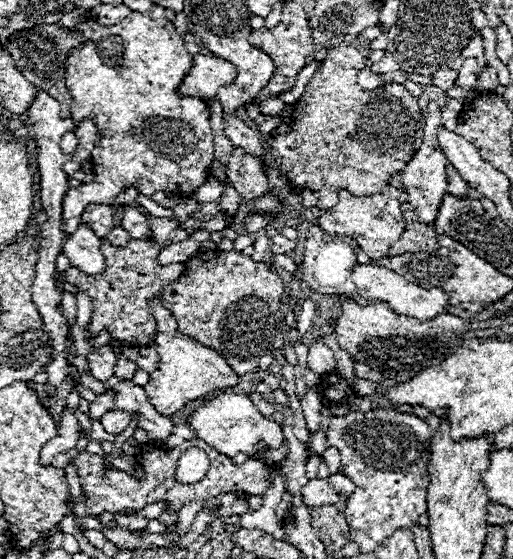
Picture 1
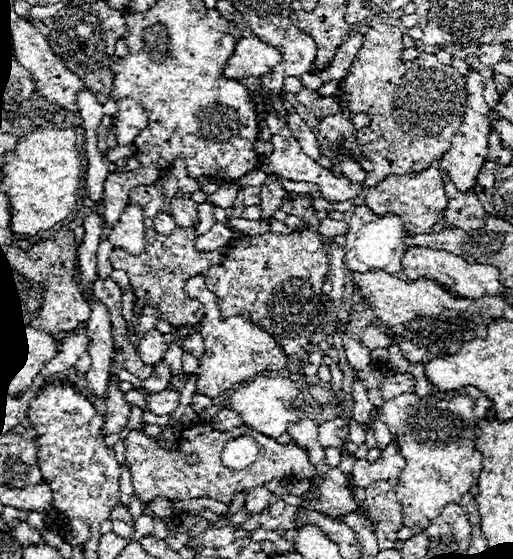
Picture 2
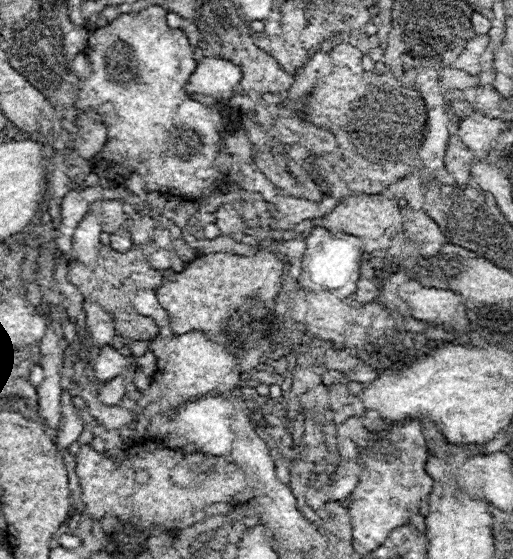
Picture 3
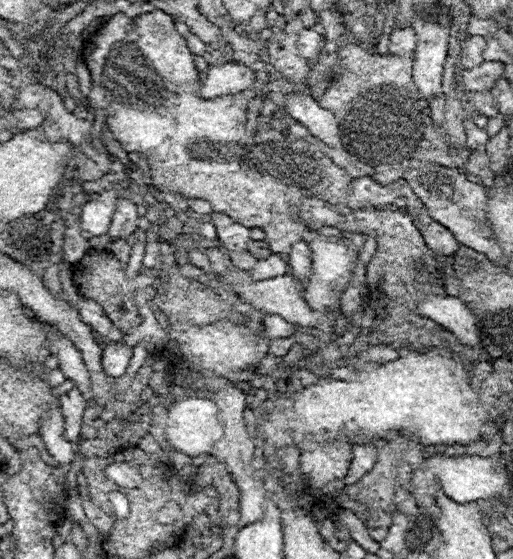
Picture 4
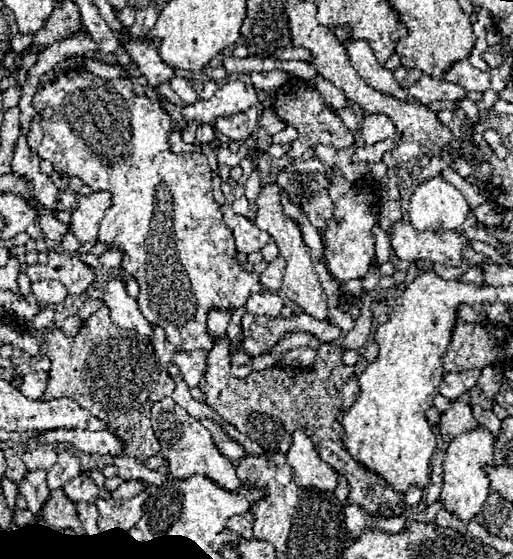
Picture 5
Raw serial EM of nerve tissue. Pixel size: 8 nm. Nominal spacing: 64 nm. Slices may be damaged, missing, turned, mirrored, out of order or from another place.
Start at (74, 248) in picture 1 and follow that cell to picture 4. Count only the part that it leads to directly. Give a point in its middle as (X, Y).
(95, 216)

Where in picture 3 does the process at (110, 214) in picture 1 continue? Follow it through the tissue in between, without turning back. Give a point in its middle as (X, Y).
(112, 214)

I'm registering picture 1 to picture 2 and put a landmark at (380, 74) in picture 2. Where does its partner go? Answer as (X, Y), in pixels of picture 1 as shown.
(339, 95)

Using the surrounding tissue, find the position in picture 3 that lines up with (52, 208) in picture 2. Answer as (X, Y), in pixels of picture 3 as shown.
(8, 221)

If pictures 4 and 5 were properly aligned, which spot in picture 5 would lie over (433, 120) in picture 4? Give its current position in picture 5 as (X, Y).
(111, 422)

